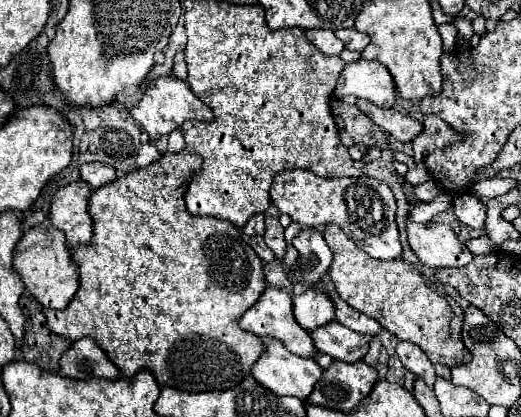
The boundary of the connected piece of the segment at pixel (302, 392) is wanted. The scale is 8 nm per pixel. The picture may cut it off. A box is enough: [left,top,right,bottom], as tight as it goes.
[251,339,323,401]

